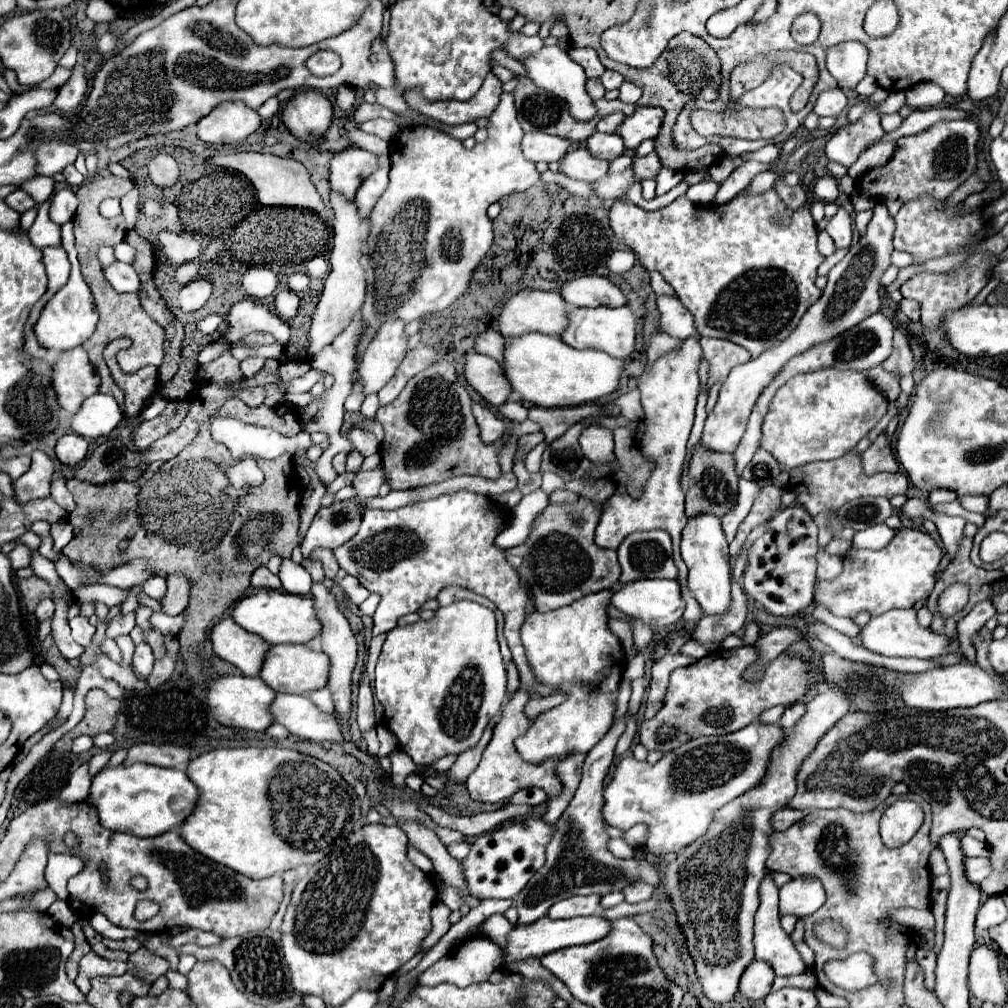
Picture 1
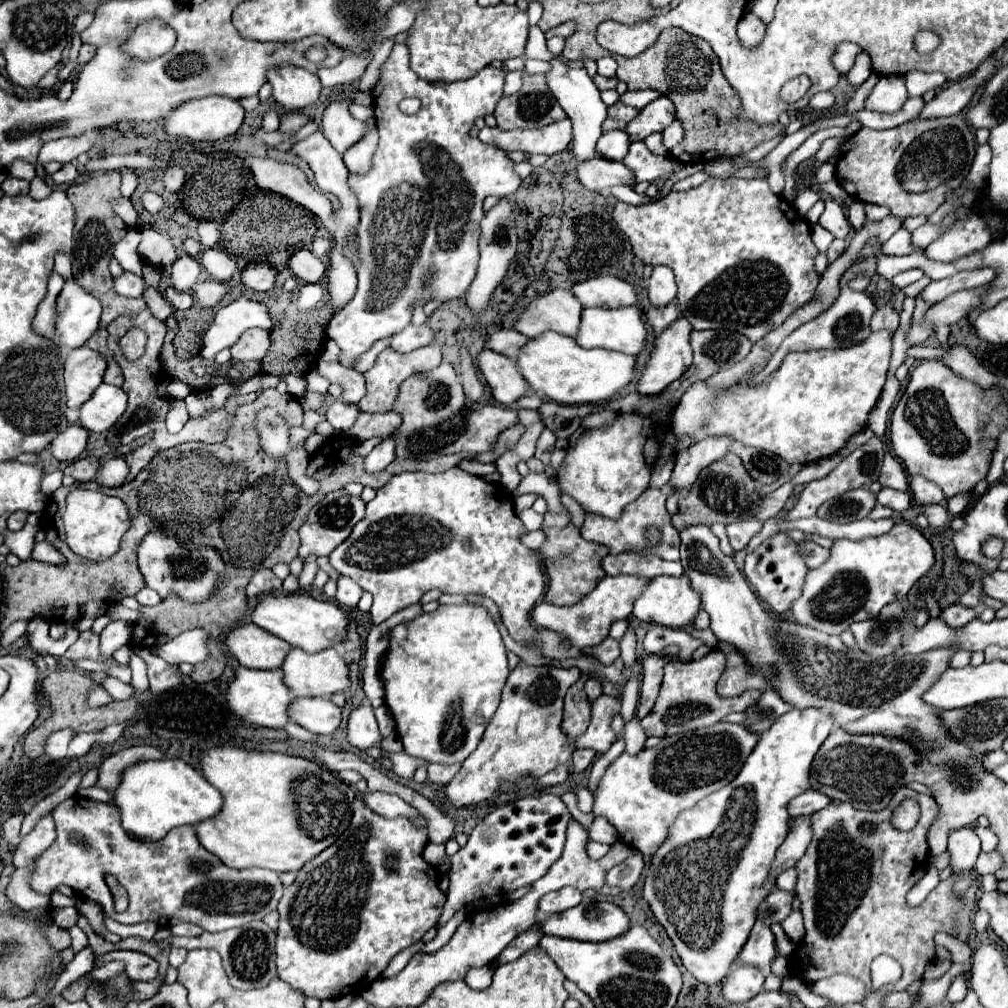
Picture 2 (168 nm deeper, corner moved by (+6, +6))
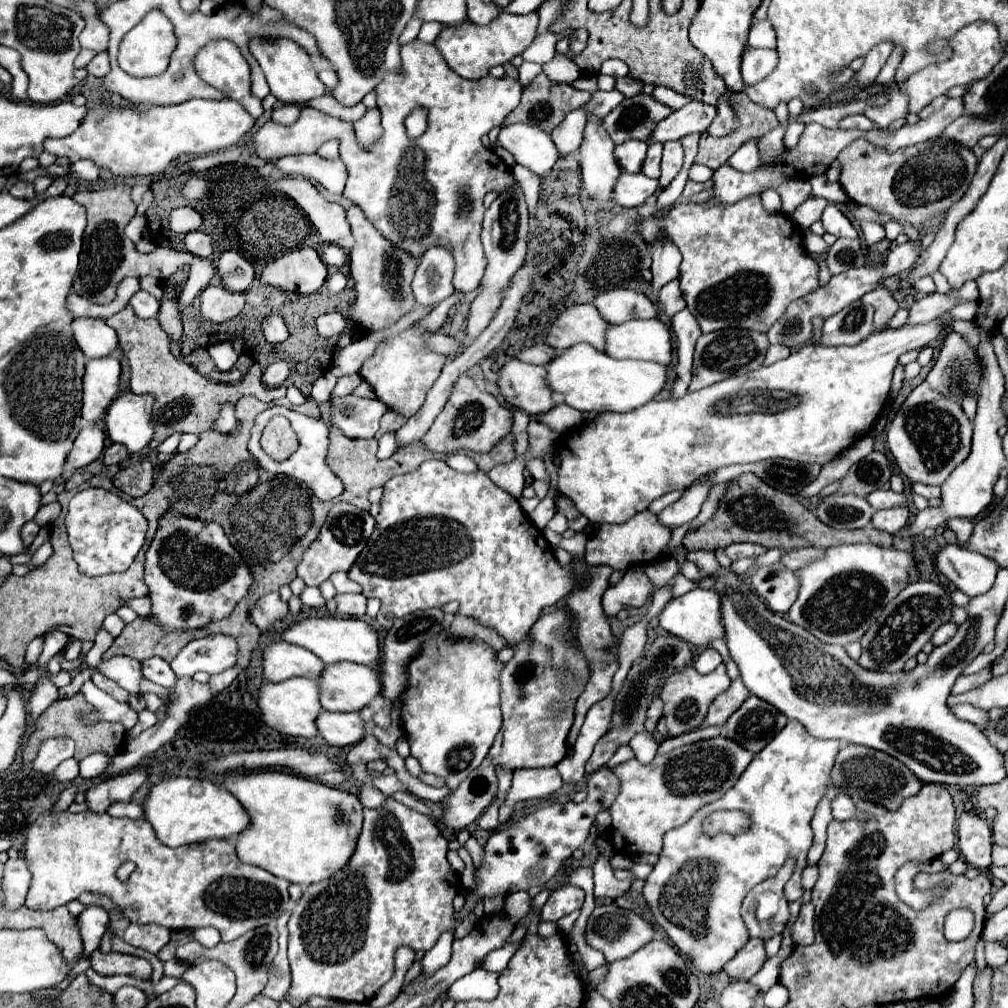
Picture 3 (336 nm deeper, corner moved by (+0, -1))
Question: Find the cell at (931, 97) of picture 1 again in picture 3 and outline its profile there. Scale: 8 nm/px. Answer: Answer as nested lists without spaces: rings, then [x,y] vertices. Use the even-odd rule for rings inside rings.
[[[979,20],[979,22],[973,22],[965,28],[961,28],[955,34],[955,52],[949,60],[929,64],[927,68],[909,76],[905,82],[897,84],[899,90],[905,92],[909,98],[909,114],[919,114],[931,100],[945,94],[947,90],[951,90],[957,84],[971,84],[971,82],[977,82],[977,80],[983,80],[985,76],[989,76],[991,70],[995,68],[995,64],[1003,58],[1005,48],[1007,48],[1007,44],[1001,42],[997,26],[993,22]]]

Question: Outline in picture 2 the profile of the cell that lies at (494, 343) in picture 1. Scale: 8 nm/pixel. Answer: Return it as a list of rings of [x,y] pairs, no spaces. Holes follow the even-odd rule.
[[[499,329],[487,337],[485,347],[495,353],[501,353],[505,357],[515,359],[521,345],[525,345],[525,343],[527,343],[527,337],[523,337],[521,333],[517,333],[513,329]]]

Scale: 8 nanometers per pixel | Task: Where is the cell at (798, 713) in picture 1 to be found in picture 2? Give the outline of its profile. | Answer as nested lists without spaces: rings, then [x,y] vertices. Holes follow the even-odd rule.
[[[765,691],[759,699],[759,703],[753,705],[753,709],[747,709],[747,721],[745,727],[755,731],[755,733],[763,733],[767,731],[775,719],[779,719],[783,713],[791,711],[793,707],[783,701],[775,691]]]

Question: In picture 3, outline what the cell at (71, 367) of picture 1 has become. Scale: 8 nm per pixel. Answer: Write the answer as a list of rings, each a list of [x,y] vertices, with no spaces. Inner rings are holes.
[[[117,356],[89,360],[85,366],[85,388],[83,388],[83,418],[89,422],[99,420],[105,408],[119,394],[121,362]]]

